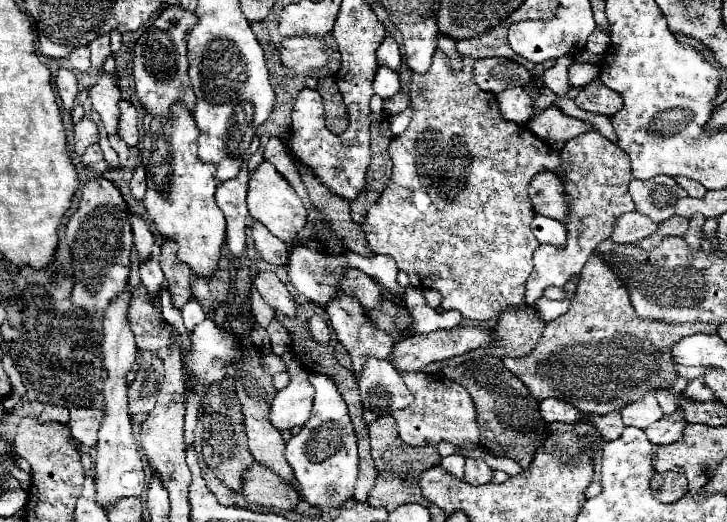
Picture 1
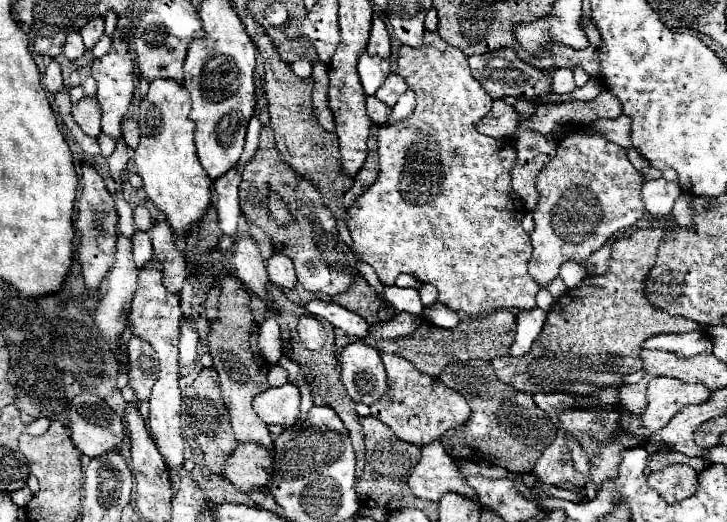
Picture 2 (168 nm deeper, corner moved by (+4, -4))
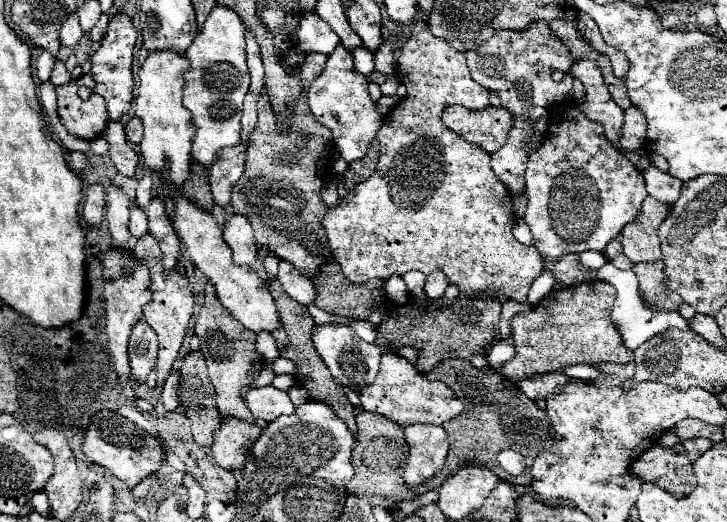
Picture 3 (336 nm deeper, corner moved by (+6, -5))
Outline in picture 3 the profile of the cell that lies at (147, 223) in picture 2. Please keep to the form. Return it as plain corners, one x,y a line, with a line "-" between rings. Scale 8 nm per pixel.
146,174
140,182
138,182
138,190
136,190
136,206
140,206
142,210
148,208
152,200
152,176

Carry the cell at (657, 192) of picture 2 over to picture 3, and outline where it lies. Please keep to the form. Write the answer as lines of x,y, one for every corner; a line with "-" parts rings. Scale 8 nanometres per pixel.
648,166
644,170
644,180
646,180
646,188
648,194
664,204
674,204
680,196
680,188
682,188
682,180
676,180
674,176
670,176
668,172
658,170
656,166

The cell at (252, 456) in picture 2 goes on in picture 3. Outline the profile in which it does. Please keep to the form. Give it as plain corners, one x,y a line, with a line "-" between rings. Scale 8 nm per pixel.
222,420
220,430
214,432
212,454
224,470
244,470
248,452
254,440
262,434
258,424
244,420

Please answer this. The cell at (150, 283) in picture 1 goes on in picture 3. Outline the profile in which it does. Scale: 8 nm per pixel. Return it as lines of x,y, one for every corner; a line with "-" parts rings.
132,206
132,212
130,212
130,234
138,240
140,236
146,236
146,232
148,232
148,224
146,224
144,210

